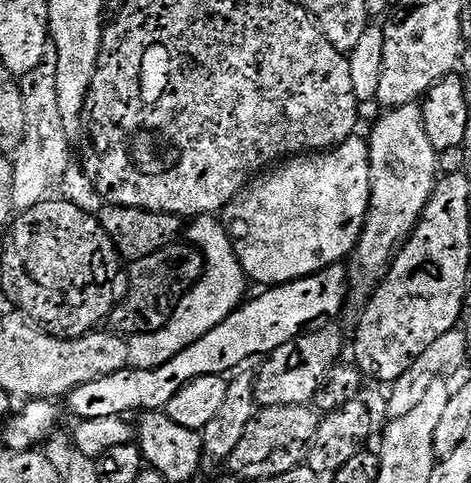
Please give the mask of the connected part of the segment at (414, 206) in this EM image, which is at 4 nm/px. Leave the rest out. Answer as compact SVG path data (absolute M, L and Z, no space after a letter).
M419 105L397 107L382 113L368 138L371 204L364 232L354 251L354 258L364 265L365 272L376 275L389 265L397 248L408 240L420 222L438 180L436 170L440 159L428 138Z

